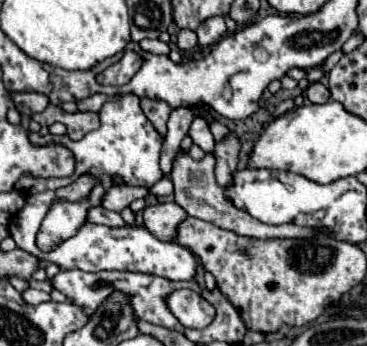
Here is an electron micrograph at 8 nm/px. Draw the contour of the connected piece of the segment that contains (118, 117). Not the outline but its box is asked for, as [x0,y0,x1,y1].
[17,95,161,207]

